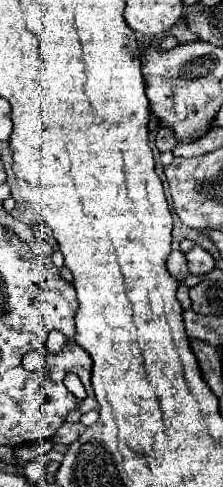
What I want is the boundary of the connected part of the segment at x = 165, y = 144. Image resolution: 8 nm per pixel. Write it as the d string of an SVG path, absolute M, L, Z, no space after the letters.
M161 127L161 129L157 131L157 137L155 137L155 147L157 147L161 153L165 153L165 151L173 151L175 145L177 145L177 139L173 137L173 131Z

